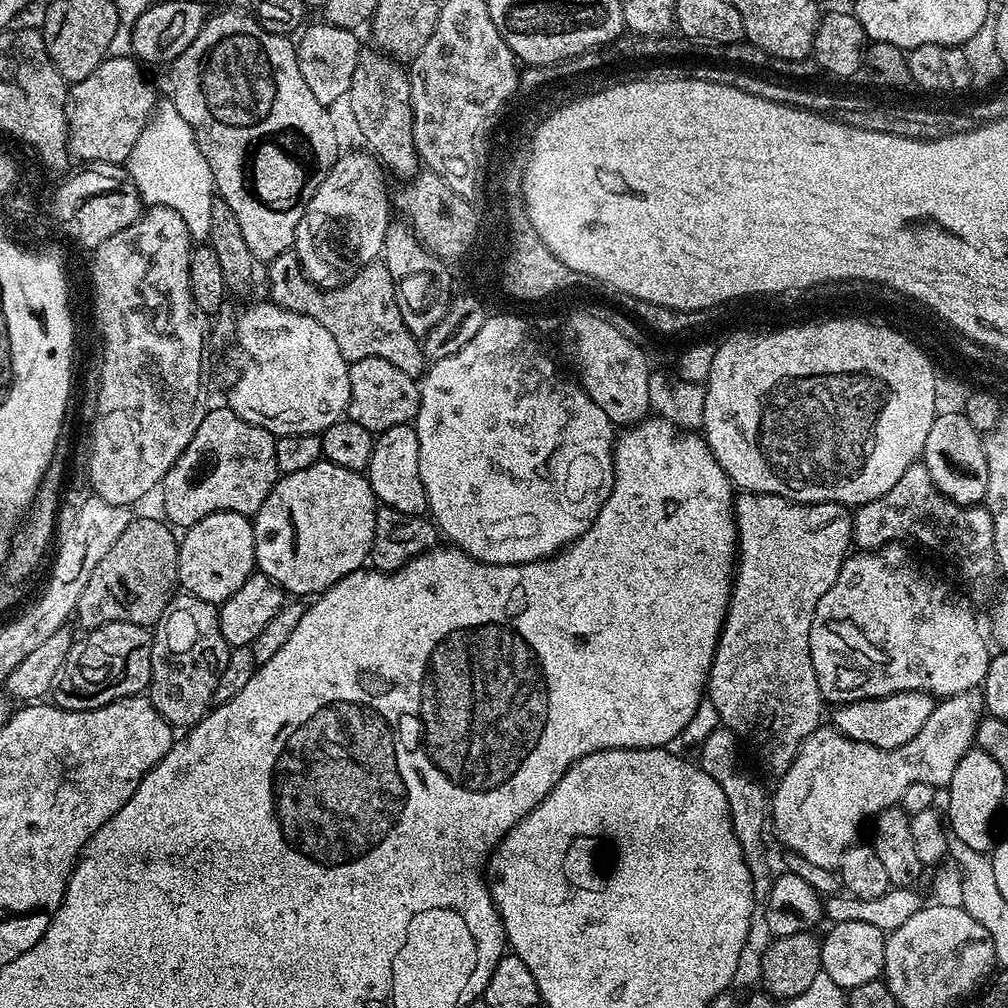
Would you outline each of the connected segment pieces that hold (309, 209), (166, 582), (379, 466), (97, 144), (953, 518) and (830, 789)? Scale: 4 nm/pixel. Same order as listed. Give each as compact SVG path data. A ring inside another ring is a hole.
M348 152L339 157L326 178L318 186L314 198L306 206L302 218L298 222L294 251L300 268L306 279L324 288L335 288L344 283L359 269L373 263L383 253L386 230L390 223L388 204L390 208L390 192L380 177L381 165L375 155L364 152Z
M137 515L128 523L122 537L124 560L112 558L97 566L90 582L86 582L82 598L78 598L74 620L81 624L81 629L91 630L123 620L152 626L163 616L166 606L178 592L180 546L177 533L160 520Z
M412 424L390 426L390 430L375 437L366 475L372 493L383 507L411 516L424 516L428 512L426 490L418 474L418 434Z
M109 55L88 78L71 85L68 90L68 147L71 155L84 162L95 161L96 164L123 165L128 159L138 136L147 126L157 108L158 95L152 89L150 81L144 77L145 69L131 55Z
M923 462L912 464L906 470L906 474L902 474L902 478L898 478L898 482L894 482L894 486L886 490L886 494L882 494L882 498L874 498L869 504L861 504L855 509L852 534L855 547L860 550L879 550L886 544L913 540L914 543L921 544L922 547L929 548L940 556L945 556L956 567L957 574L964 579L964 584L968 587L967 599L971 600L973 605L988 606L993 603L992 591L996 588L998 565L994 522L991 521L991 515L984 506L955 504L950 498L942 495L934 486Z
M969 690L949 695L937 703L936 708L926 718L926 726L906 742L906 746L897 748L879 748L866 742L854 742L842 735L837 728L821 726L815 728L801 743L790 766L779 777L776 793L770 796L770 828L789 849L789 853L814 862L814 866L826 866L835 869L844 851L861 839L860 827L864 820L871 821L882 810L899 805L906 786L914 782L926 782L933 788L943 789L954 778L958 762L968 752L973 751L976 732L985 715L984 697L979 691Z

